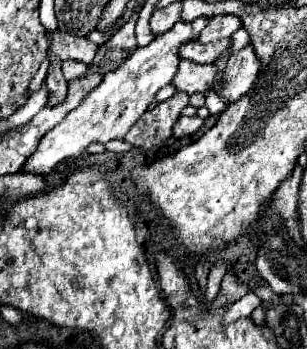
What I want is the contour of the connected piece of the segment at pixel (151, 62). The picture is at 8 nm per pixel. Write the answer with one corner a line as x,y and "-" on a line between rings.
195,19
193,23
177,21
167,33
157,35
149,45
137,47
115,71
103,75
103,81
83,99
77,109
73,109
57,127
53,127
41,137
35,153
29,155
21,171
45,175
61,161
81,155
89,143
107,143
111,139
123,139
131,125
147,111
155,93
173,81
179,63
177,49
183,43
197,39
199,31
205,25
207,19

